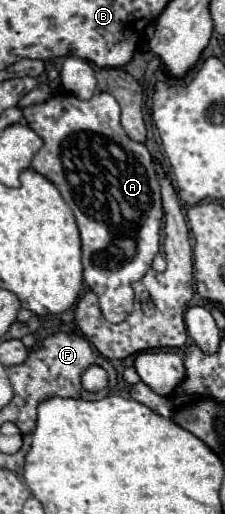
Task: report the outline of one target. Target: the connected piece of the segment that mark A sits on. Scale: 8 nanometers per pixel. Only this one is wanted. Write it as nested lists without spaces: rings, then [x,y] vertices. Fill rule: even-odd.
[[[63,92],[52,95],[37,105],[25,107],[23,115],[27,119],[27,125],[43,139],[43,147],[37,151],[37,155],[31,161],[31,167],[45,175],[61,193],[65,203],[75,213],[81,243],[83,243],[83,281],[93,289],[99,297],[101,311],[107,321],[121,323],[127,319],[127,315],[133,311],[133,289],[131,283],[139,281],[145,271],[151,267],[153,257],[159,253],[159,231],[163,223],[163,207],[161,207],[161,193],[159,193],[159,181],[153,169],[151,153],[145,149],[145,145],[131,141],[125,131],[119,125],[119,103],[109,93],[95,93],[89,101],[77,101],[75,96]],[[113,127],[121,137],[123,145],[137,147],[137,151],[123,149],[117,139],[113,139]]]

